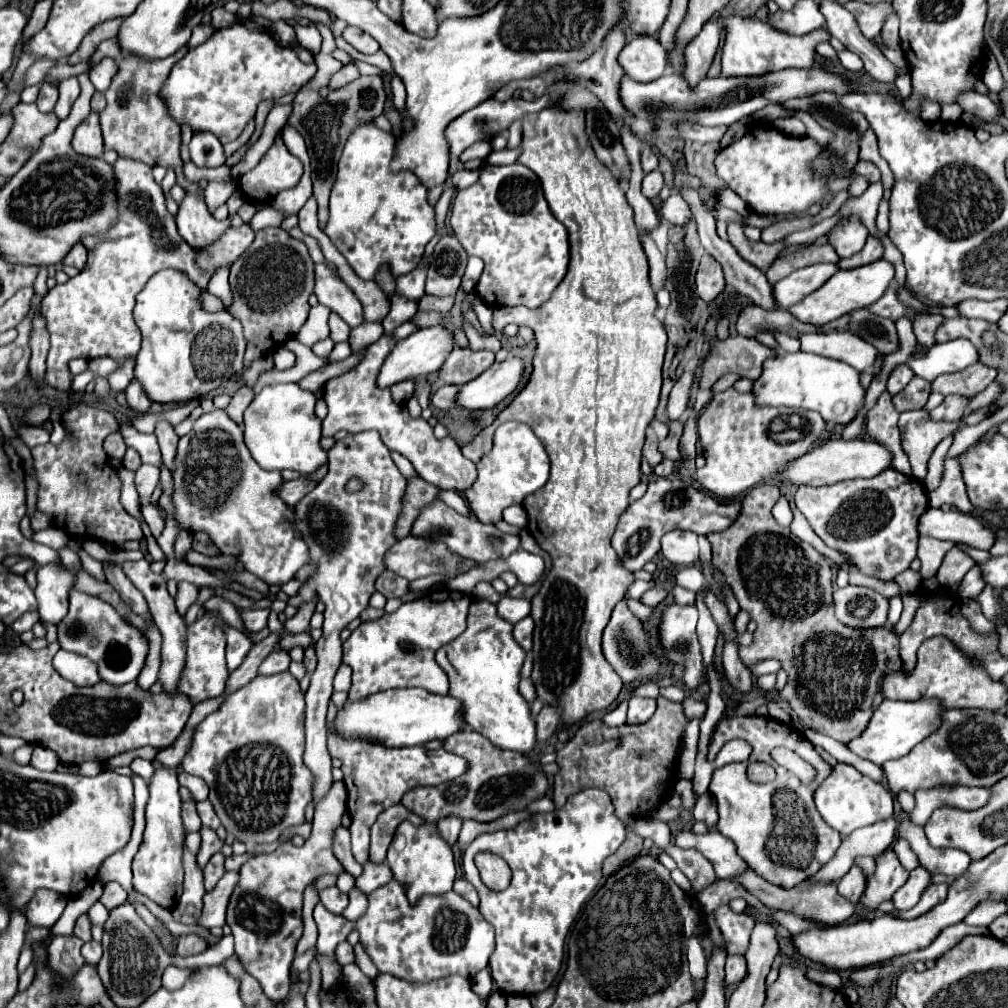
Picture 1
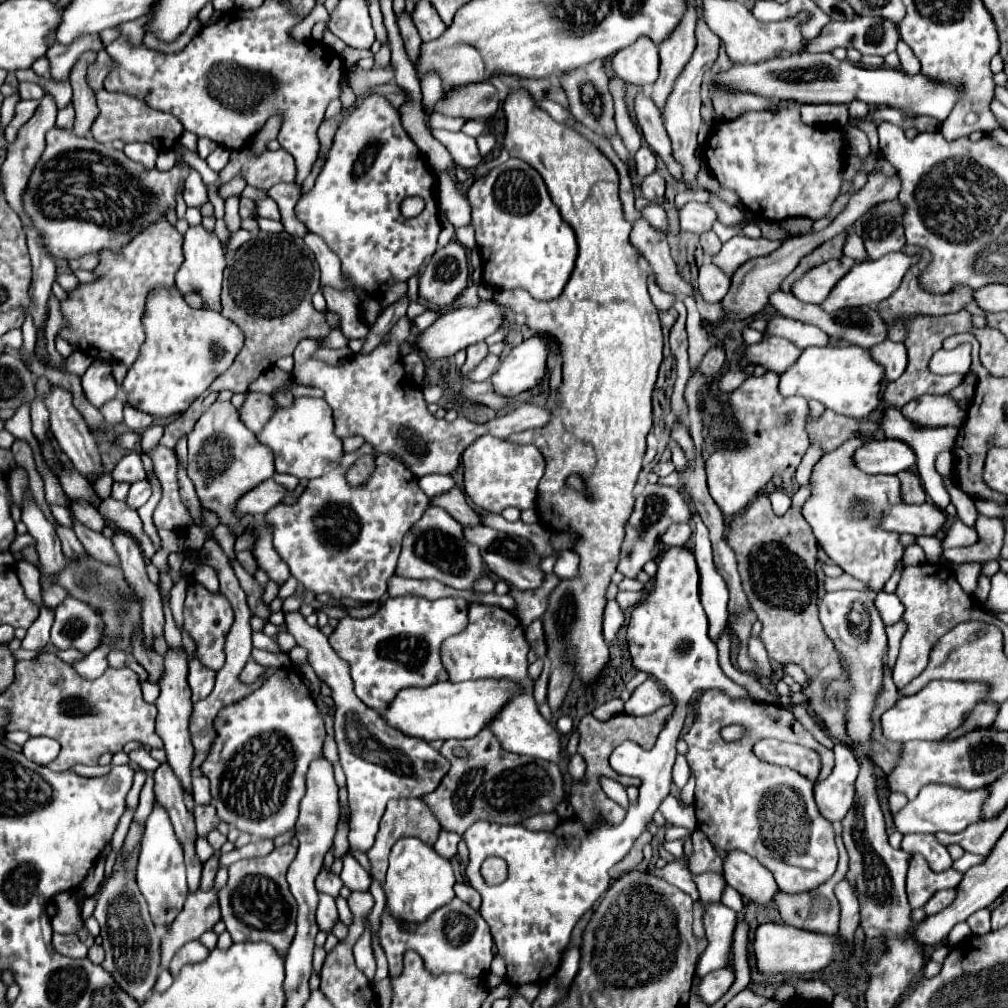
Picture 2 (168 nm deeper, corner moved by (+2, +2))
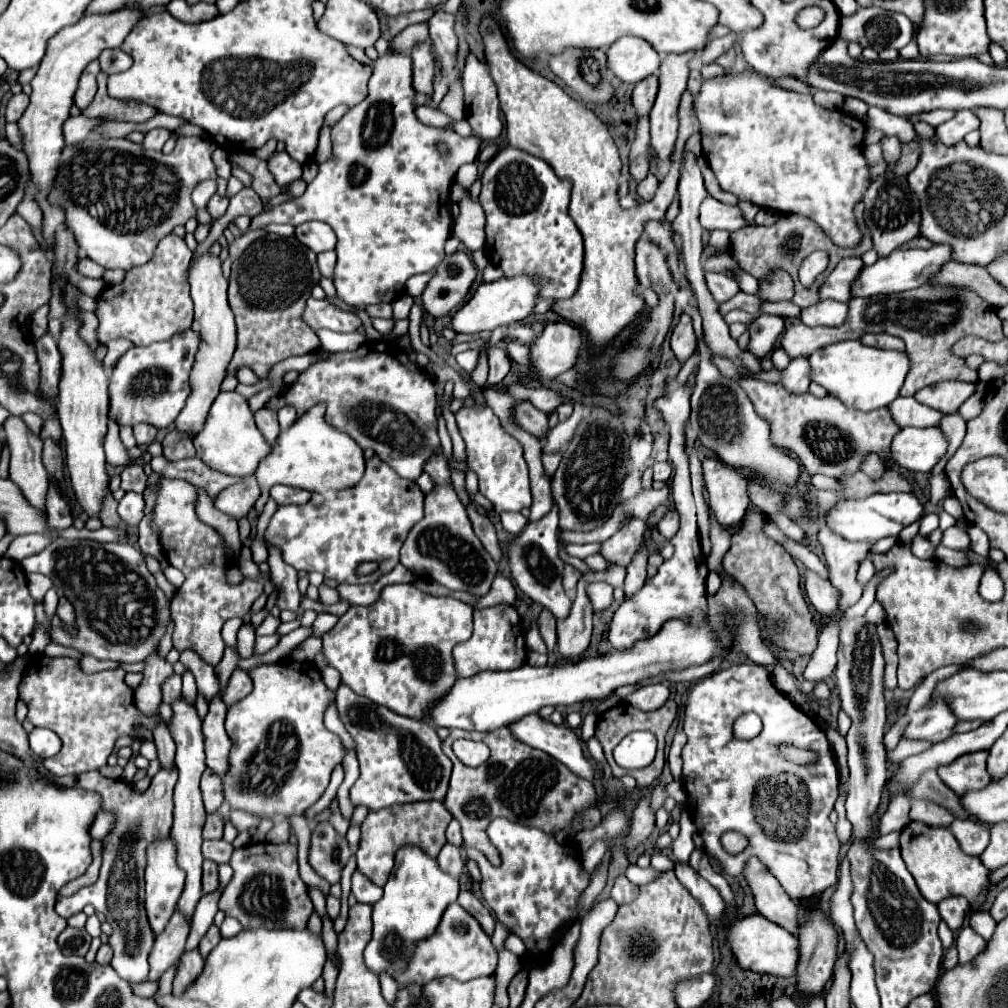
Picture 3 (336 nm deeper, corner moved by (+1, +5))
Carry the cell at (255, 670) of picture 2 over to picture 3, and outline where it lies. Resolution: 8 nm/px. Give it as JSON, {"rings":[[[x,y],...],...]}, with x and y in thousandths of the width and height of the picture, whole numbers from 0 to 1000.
{"rings":[[[235,662],[225,678],[225,682],[221,684],[221,695],[223,699],[229,699],[229,697],[235,697],[237,693],[245,691],[245,688],[249,688],[249,670],[247,666]]]}

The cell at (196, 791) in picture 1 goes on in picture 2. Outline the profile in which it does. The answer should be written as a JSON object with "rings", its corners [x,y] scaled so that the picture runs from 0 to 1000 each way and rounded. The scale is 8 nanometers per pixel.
{"rings":[[[196,764],[192,768],[192,780],[190,780],[190,790],[194,798],[208,798],[208,780],[206,780],[206,772],[200,768],[200,764]]]}

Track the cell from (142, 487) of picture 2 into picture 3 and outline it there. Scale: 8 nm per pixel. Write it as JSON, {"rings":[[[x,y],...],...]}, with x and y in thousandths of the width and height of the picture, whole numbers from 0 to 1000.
{"rings":[[[126,487],[124,493],[118,497],[118,511],[122,519],[126,519],[128,523],[136,523],[142,513],[142,503],[144,503],[142,491]]]}

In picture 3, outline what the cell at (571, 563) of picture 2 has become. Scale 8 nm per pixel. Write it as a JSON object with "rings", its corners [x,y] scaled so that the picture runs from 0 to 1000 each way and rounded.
{"rings":[[[590,578],[582,580],[582,592],[586,592],[588,608],[596,608],[608,598],[608,582],[602,578]]]}

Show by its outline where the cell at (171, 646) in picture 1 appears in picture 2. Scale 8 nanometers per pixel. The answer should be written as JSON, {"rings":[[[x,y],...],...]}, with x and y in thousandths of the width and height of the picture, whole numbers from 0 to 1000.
{"rings":[[[169,645],[163,653],[165,659],[165,667],[159,675],[159,692],[155,696],[157,702],[157,712],[155,712],[155,726],[163,736],[163,744],[167,750],[167,756],[173,764],[173,768],[179,772],[183,786],[190,786],[190,754],[192,754],[192,740],[188,736],[188,710],[190,710],[190,694],[188,694],[188,681],[185,679],[185,671],[187,671],[187,655],[185,655],[185,647],[179,645]]]}

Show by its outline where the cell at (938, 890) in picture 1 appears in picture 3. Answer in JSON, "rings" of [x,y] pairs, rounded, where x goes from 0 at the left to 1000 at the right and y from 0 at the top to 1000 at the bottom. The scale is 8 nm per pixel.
{"rings":[[[939,890],[936,894],[930,896],[930,902],[932,902],[932,908],[934,912],[941,918],[943,924],[949,924],[955,920],[955,914],[957,914],[957,906],[961,902],[961,894],[957,890]]]}

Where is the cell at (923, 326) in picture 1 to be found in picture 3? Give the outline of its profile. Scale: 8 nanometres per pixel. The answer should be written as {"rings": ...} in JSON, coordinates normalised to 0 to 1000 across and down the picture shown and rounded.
{"rings":[[[916,283],[906,289],[870,293],[862,297],[844,297],[842,314],[834,324],[801,324],[797,320],[787,320],[779,326],[773,344],[785,354],[803,354],[809,346],[820,344],[832,338],[854,336],[858,330],[880,330],[894,334],[900,340],[900,352],[904,352],[904,366],[898,374],[894,394],[908,392],[912,386],[932,380],[932,378],[957,378],[965,380],[967,368],[961,368],[955,356],[943,352],[943,342],[957,332],[971,332],[979,338],[993,338],[993,316],[987,313],[985,305],[973,299],[961,287],[928,287],[926,283]]]}

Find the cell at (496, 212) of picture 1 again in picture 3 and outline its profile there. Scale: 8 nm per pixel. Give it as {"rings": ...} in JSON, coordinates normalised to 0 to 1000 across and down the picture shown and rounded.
{"rings":[[[501,146],[487,158],[477,180],[479,188],[475,199],[483,213],[481,251],[485,259],[493,263],[501,271],[501,275],[531,275],[537,285],[537,297],[555,299],[566,295],[574,283],[574,273],[578,269],[578,235],[563,211],[566,191],[563,178],[555,178],[539,158],[523,154],[521,150],[515,150],[511,146]]]}

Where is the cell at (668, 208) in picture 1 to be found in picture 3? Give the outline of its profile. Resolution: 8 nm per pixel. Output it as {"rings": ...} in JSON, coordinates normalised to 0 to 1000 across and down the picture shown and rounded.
{"rings":[[[699,195],[699,199],[695,201],[693,221],[699,229],[719,227],[719,229],[725,229],[725,231],[741,223],[733,205],[719,203],[715,199],[709,199],[707,195]]]}

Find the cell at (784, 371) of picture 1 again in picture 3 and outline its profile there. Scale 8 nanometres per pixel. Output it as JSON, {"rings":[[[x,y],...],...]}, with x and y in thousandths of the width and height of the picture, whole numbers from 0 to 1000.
{"rings":[[[834,338],[811,346],[803,354],[803,362],[805,378],[818,384],[822,392],[832,394],[832,398],[838,398],[844,406],[868,408],[880,404],[888,394],[892,394],[892,386],[902,368],[902,354],[900,350],[860,344],[854,338]]]}

